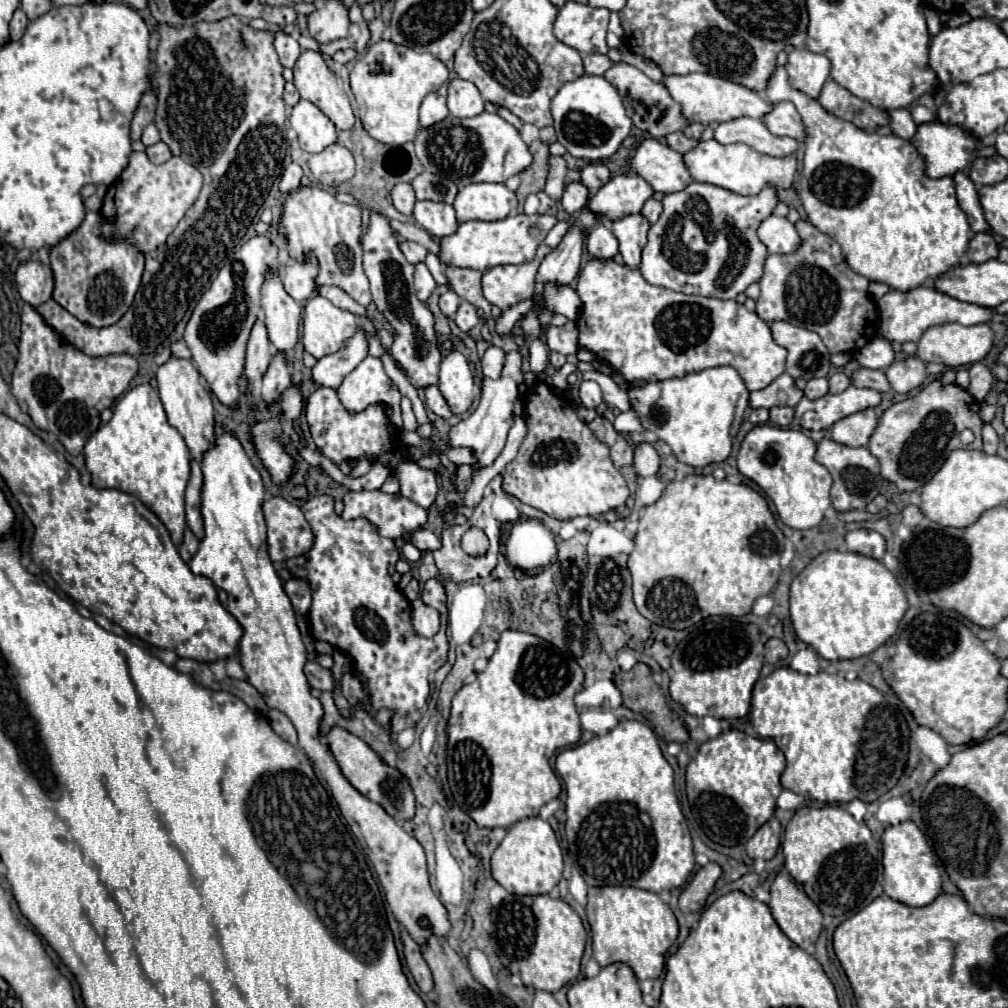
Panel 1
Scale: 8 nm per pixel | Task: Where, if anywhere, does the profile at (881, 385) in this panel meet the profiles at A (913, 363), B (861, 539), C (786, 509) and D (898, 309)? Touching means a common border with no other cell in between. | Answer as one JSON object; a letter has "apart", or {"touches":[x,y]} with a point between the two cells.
{"A":{"touches":[888,381]},"B":"apart","C":"apart","D":"apart"}

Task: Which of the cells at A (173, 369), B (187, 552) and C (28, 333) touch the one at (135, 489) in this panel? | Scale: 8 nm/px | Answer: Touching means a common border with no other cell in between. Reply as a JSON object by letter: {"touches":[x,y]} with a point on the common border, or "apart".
{"A":{"touches":[172,425]},"B":{"touches":[183,537]},"C":{"touches":[89,437]}}

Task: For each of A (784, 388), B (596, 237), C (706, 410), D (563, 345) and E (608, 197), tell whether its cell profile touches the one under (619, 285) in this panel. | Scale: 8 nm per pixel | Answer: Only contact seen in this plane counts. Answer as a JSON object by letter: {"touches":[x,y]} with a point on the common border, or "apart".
{"A":{"touches":[768,384]},"B":{"touches":[602,259]},"C":{"touches":[706,369]},"D":{"touches":[578,334]},"E":"apart"}

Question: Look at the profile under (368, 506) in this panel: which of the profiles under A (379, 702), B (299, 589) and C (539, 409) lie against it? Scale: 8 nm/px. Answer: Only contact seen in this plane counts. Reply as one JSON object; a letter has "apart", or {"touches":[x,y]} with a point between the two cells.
{"A":{"touches":[372,523]},"B":"apart","C":"apart"}

